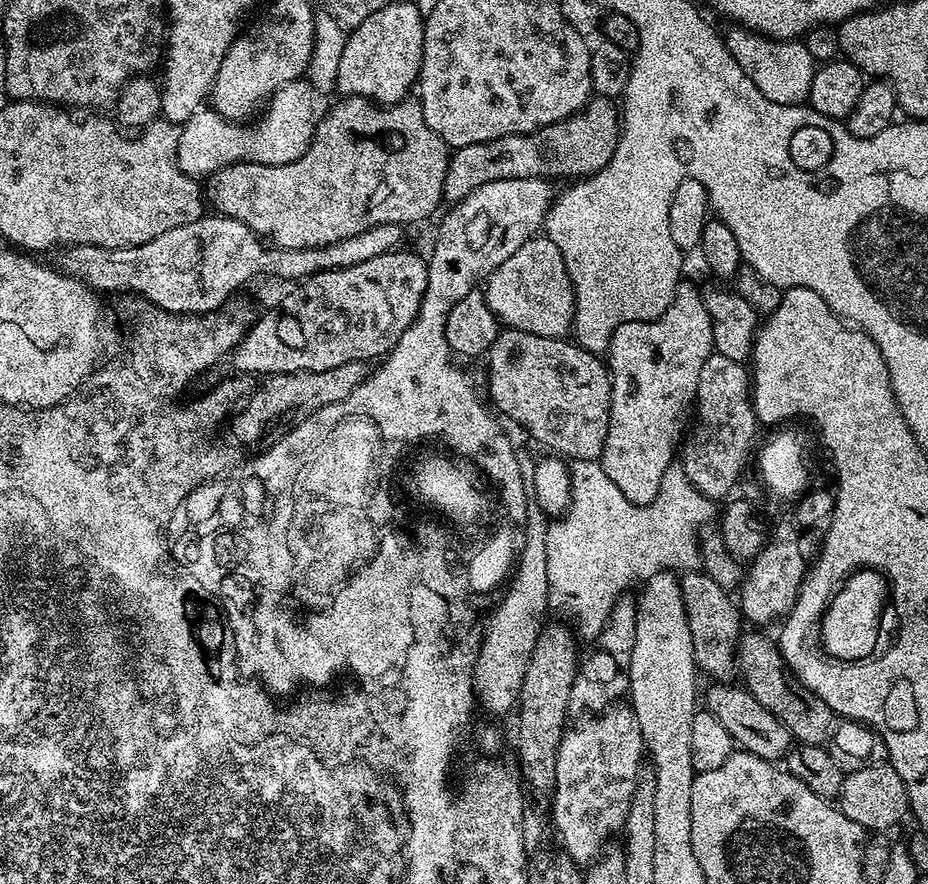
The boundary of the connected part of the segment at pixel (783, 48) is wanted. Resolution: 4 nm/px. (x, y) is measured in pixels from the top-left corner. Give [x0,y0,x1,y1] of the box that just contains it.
[723,26,818,104]

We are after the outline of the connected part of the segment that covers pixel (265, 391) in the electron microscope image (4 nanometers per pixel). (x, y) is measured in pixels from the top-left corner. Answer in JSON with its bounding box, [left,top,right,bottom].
[231,360,369,444]

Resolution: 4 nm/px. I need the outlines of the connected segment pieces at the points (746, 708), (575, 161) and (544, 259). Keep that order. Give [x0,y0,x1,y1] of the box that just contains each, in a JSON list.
[[703,682,794,762],[443,98,622,202],[482,234,576,338]]

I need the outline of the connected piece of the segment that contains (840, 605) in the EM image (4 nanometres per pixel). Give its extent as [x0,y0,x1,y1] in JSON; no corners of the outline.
[818,569,890,662]

